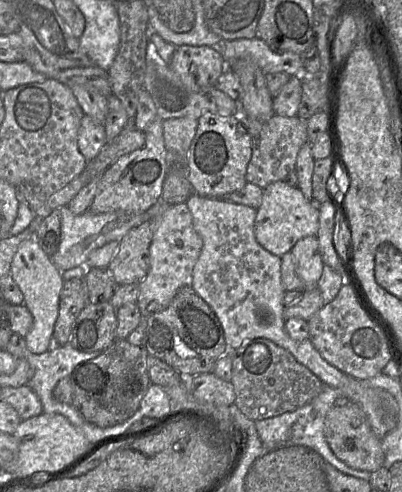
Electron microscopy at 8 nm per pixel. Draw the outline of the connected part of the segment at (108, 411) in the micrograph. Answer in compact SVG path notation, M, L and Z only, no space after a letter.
M116 339L99 356L73 370L70 375L73 384L72 405L85 421L107 428L123 423L138 411L152 384L147 369L148 356L145 347L133 345L126 339Z

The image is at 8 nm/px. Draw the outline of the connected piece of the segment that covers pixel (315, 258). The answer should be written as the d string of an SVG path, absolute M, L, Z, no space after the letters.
M307 236L291 249L295 272L304 284L304 289L317 288L324 263L317 236Z

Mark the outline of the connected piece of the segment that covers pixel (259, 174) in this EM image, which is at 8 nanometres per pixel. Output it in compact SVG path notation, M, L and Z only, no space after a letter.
M275 114L265 122L243 115L245 127L252 139L252 156L247 166L247 182L266 188L273 182L284 181L295 171L296 159L301 147L308 142L307 123L298 116L284 117Z

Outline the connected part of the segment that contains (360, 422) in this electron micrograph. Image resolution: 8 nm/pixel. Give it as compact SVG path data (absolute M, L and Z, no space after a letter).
M350 401L344 406L331 407L324 421L324 436L332 452L348 466L370 473L383 467L385 454L381 439L373 432L359 404Z

